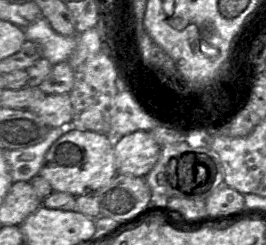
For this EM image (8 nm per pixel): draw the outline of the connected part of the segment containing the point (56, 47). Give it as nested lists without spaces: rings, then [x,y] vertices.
[[[40,18],[24,28],[27,41],[37,43],[42,57],[52,65],[67,61],[77,46],[75,36],[64,36],[55,32],[46,19]]]

